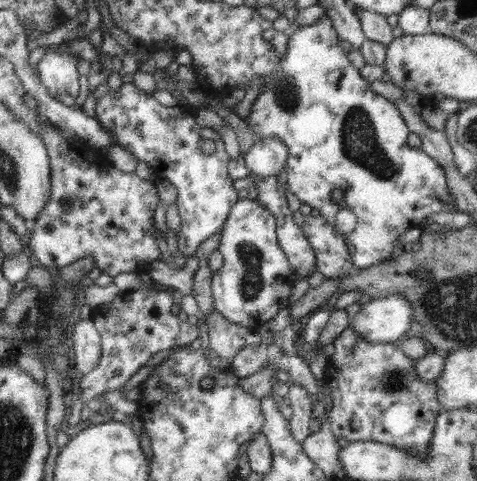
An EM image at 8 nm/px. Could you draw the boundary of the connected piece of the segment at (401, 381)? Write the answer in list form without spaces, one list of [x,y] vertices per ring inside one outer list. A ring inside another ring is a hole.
[[[346,327],[334,339],[334,353],[327,357],[328,365],[324,371],[324,381],[330,388],[332,406],[328,410],[330,430],[334,436],[346,438],[349,442],[378,441],[406,449],[408,453],[424,455],[434,434],[435,420],[443,410],[438,401],[438,385],[426,381],[416,373],[414,359],[410,359],[398,347],[397,342],[372,342]]]

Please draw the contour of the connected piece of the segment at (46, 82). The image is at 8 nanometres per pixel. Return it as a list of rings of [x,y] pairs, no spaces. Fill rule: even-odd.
[[[49,50],[37,64],[41,82],[48,93],[68,106],[73,106],[80,94],[77,60],[77,56]]]

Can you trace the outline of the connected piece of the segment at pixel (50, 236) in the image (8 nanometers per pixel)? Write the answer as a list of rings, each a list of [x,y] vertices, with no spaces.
[[[47,119],[42,122],[42,130],[38,137],[41,138],[43,144],[45,145],[46,151],[48,152],[48,157],[50,158],[50,183],[52,183],[52,188],[50,188],[50,200],[48,204],[42,208],[40,216],[36,218],[32,223],[30,223],[30,232],[26,237],[26,243],[32,254],[35,256],[35,262],[40,262],[38,266],[43,268],[62,268],[82,257],[94,257],[94,266],[98,267],[102,273],[106,273],[110,276],[116,276],[122,272],[140,273],[146,272],[148,265],[161,256],[160,249],[156,244],[156,238],[154,237],[154,210],[156,210],[159,198],[158,191],[155,187],[155,182],[153,179],[142,179],[139,178],[136,173],[125,173],[111,164],[110,158],[107,154],[99,153],[99,150],[92,150],[86,141],[76,140],[66,140],[55,130],[55,126],[50,123]]]

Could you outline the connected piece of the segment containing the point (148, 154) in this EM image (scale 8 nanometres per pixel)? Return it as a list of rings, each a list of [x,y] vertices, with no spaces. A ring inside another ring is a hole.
[[[133,83],[123,84],[120,92],[106,94],[106,96],[96,99],[96,121],[100,122],[104,128],[114,133],[119,141],[118,146],[130,152],[138,162],[144,162],[152,168],[162,170],[162,174],[167,174],[175,179],[178,187],[178,197],[176,204],[180,215],[180,233],[177,240],[177,252],[195,253],[201,242],[208,240],[210,236],[218,234],[228,218],[228,214],[234,203],[238,200],[238,187],[236,181],[230,178],[227,163],[230,158],[225,152],[222,137],[216,131],[198,126],[195,118],[181,106],[168,107],[156,101],[151,92],[139,90]],[[202,138],[210,138],[216,144],[216,152],[210,156],[203,154],[198,142]]]

